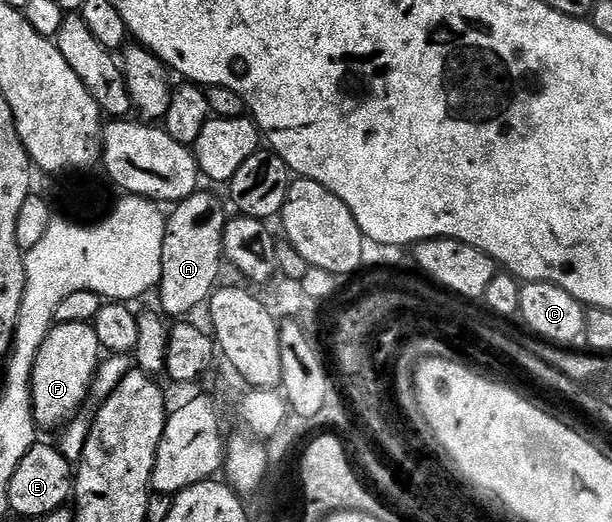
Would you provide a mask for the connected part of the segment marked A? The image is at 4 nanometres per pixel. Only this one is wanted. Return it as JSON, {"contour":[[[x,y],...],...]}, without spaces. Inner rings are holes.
{"contour":[[[198,189],[194,195],[182,199],[172,208],[167,219],[163,241],[163,273],[161,274],[160,310],[166,316],[189,317],[197,306],[208,304],[209,296],[218,286],[221,263],[225,254],[226,204],[216,199],[211,192]]]}

